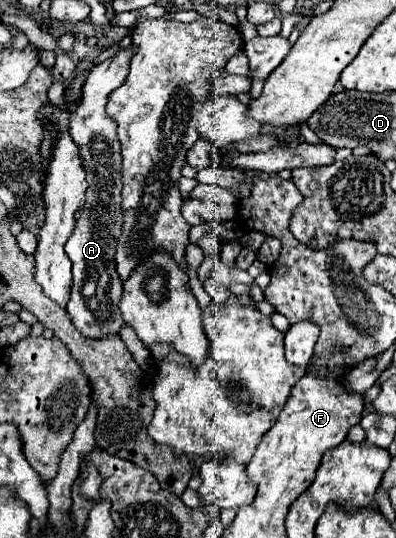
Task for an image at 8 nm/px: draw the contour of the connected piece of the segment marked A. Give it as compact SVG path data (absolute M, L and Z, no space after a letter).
M134 45L118 51L114 57L92 67L84 83L84 95L78 109L70 115L70 135L78 143L82 153L82 165L86 169L86 203L82 207L82 219L78 227L66 241L66 253L74 263L74 283L68 301L68 315L74 327L90 339L102 339L106 335L116 335L124 327L118 303L122 297L122 281L114 271L114 243L122 227L120 213L120 189L122 189L122 159L120 143L116 137L116 123L106 113L106 99L110 91L120 87L128 75L130 61L134 57Z

